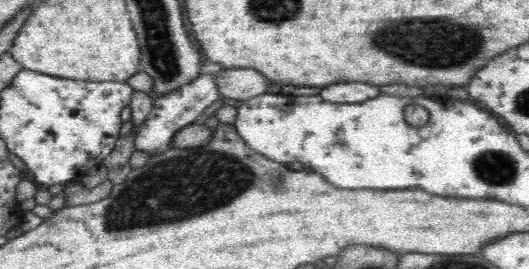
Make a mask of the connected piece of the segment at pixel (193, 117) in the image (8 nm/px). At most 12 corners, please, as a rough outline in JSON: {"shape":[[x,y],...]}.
{"shape":[[202,74],[156,97],[136,133],[136,150],[151,157],[180,129],[203,120],[222,98],[218,74]]}

